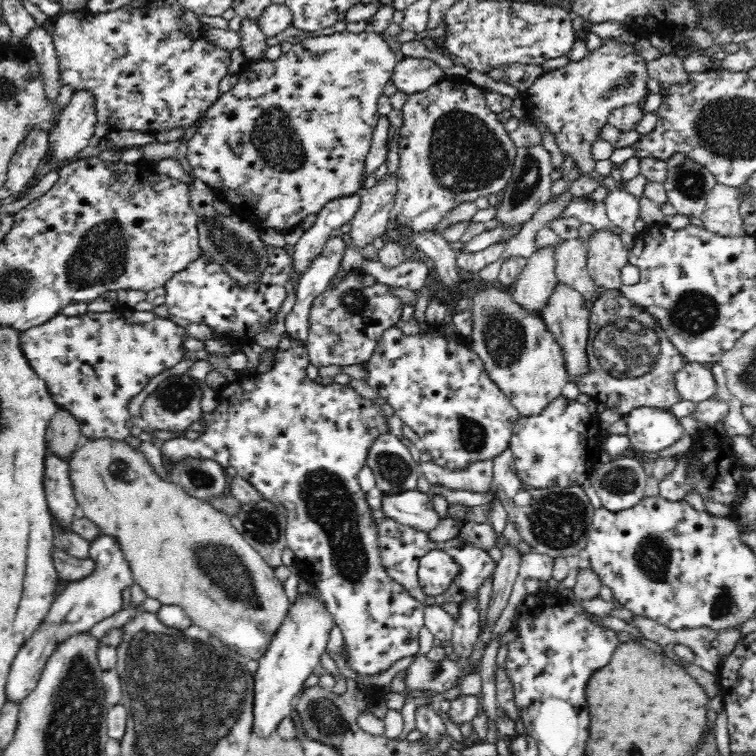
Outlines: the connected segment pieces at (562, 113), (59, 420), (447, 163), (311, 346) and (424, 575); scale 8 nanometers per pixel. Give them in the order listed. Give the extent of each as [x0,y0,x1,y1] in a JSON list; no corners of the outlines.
[[522,40,647,175],[47,410,82,461],[392,73,516,230],[306,273,404,368],[417,550,458,597]]

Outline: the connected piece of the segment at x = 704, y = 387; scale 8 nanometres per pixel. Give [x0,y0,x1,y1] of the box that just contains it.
[668,363,716,402]

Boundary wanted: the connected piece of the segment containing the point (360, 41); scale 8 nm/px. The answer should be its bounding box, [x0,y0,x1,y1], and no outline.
[187,29,396,232]

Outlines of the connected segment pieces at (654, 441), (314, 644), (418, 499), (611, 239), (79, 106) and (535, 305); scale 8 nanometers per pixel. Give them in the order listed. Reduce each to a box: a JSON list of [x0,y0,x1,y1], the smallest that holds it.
[[623,407,685,455],[249,596,333,741],[374,488,440,532],[587,232,628,290],[49,89,97,160],[511,249,559,321]]

